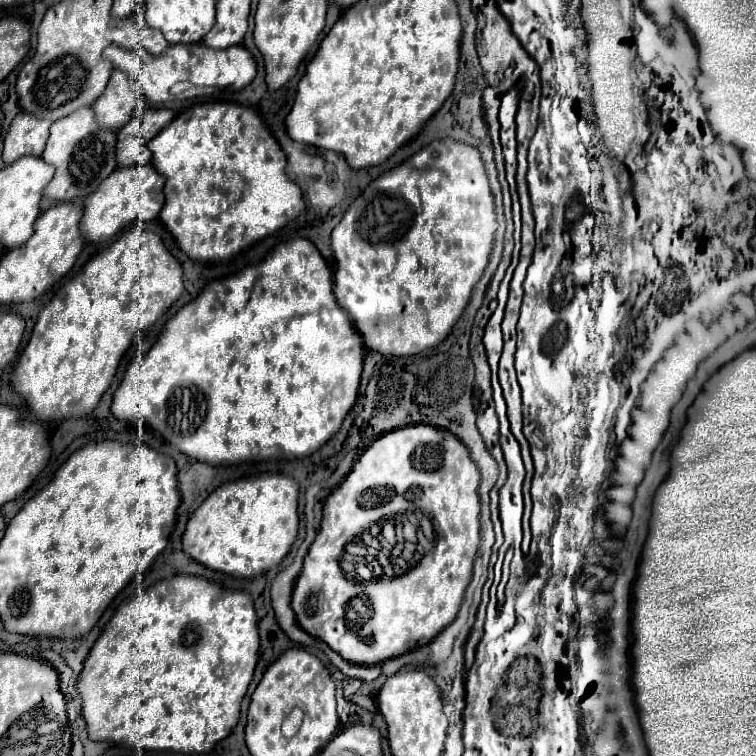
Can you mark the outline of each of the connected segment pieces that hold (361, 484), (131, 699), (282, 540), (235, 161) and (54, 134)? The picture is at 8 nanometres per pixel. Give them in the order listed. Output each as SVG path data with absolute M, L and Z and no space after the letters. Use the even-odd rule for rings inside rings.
M410 425L404 429L394 429L392 433L380 435L354 461L352 471L328 495L324 503L320 531L304 557L304 567L300 571L300 577L296 581L296 589L292 595L292 609L296 613L296 621L300 623L300 627L306 633L322 639L346 661L356 665L376 665L386 659L398 657L410 649L430 643L436 637L436 633L440 633L444 627L448 627L456 619L464 591L472 579L474 555L480 543L478 485L480 485L480 473L476 469L476 463L470 459L466 445L460 443L450 431L434 425ZM412 503L422 511L424 517L428 515L432 519L432 521L428 519L428 523L434 525L432 531L428 533L432 537L426 537L422 531L422 537L418 537L418 547L414 549L412 557L388 559L390 563L388 567L382 567L378 563L378 571L374 565L370 567L362 561L358 565L356 561L352 561L350 565L344 559L340 561L344 547L356 535L360 535L372 523L394 517L398 513L406 513L408 509L412 509Z
M194 575L162 579L148 593L123 602L94 643L76 681L90 739L124 743L139 750L202 753L214 749L238 723L240 701L254 675L258 661L256 621L248 593L230 591Z
M270 473L218 487L188 519L182 535L186 555L232 577L254 577L278 565L298 535L298 483Z
M238 103L194 105L178 114L172 125L164 127L148 143L148 149L152 149L154 169L166 177L165 201L159 220L192 261L210 263L228 259L282 229L306 207L300 187L290 183L284 173L286 155L282 147L262 123L260 115L250 107Z
M90 107L78 109L76 113L54 121L50 129L50 139L46 143L42 159L56 167L54 179L46 185L44 195L56 201L72 201L76 197L84 199L96 191L96 187L116 169L114 159L116 133L110 129L102 129L94 121L94 111Z

